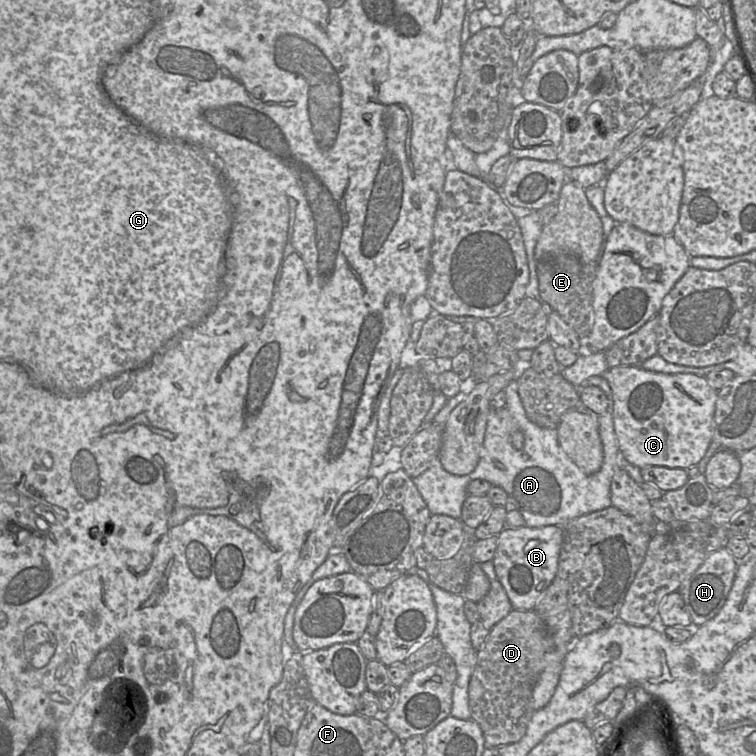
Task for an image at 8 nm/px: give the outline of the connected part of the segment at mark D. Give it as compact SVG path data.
M511 610L490 630L484 644L477 651L477 663L469 683L471 719L481 727L486 747L499 747L518 742L525 735L535 711L532 690L545 668L545 656L553 649L553 640L543 618L535 610Z

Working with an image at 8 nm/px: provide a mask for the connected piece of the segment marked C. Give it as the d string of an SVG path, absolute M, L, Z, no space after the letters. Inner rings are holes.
M640 366L614 367L603 373L613 391L614 428L619 451L640 469L697 467L714 435L718 391L706 378L690 373L664 374Z

